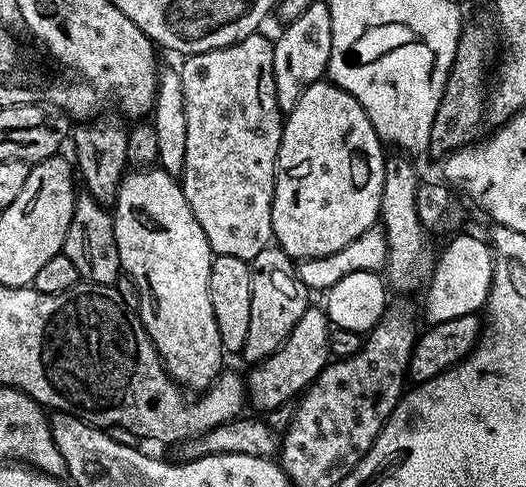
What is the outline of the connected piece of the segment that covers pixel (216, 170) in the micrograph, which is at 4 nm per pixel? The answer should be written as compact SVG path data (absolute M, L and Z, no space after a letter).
M254 33L243 37L238 43L232 43L229 47L220 47L214 51L204 51L198 55L188 56L179 70L183 81L183 97L187 109L187 149L185 150L185 170L180 176L181 192L187 197L187 205L191 205L191 213L195 213L195 221L207 233L207 241L211 245L214 255L226 255L227 257L239 257L246 261L252 261L263 249L274 242L273 222L271 221L271 209L273 208L273 190L277 180L277 158L279 157L279 145L281 144L281 128L283 126L283 112L277 104L275 93L275 77L273 76L273 45L274 40L268 39L262 33Z

